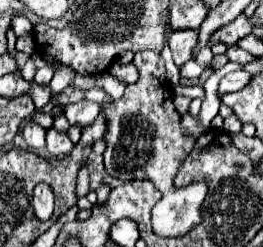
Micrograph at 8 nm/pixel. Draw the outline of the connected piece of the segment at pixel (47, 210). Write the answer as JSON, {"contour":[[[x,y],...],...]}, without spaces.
{"contour":[[[39,183],[33,191],[31,205],[34,213],[41,221],[51,218],[54,212],[55,196],[49,185]]]}

